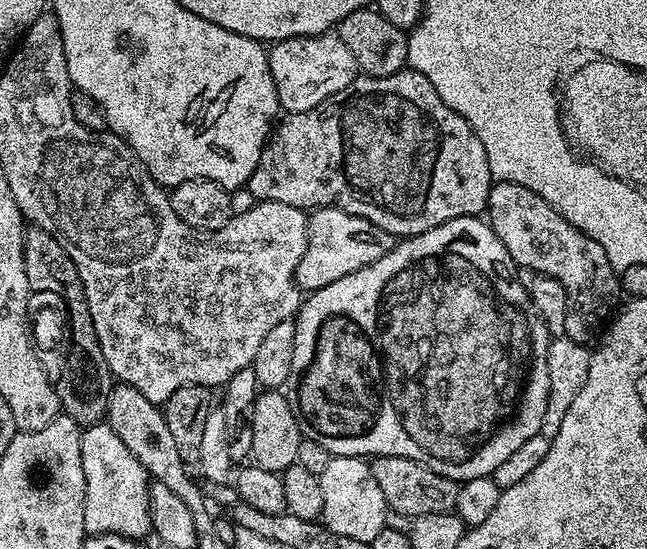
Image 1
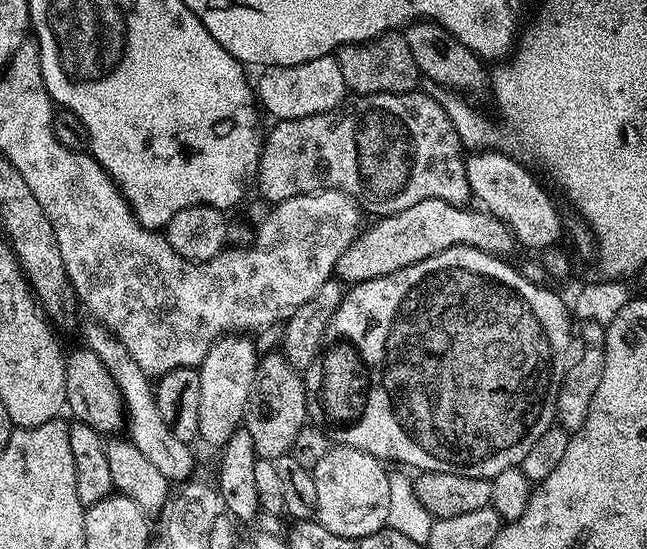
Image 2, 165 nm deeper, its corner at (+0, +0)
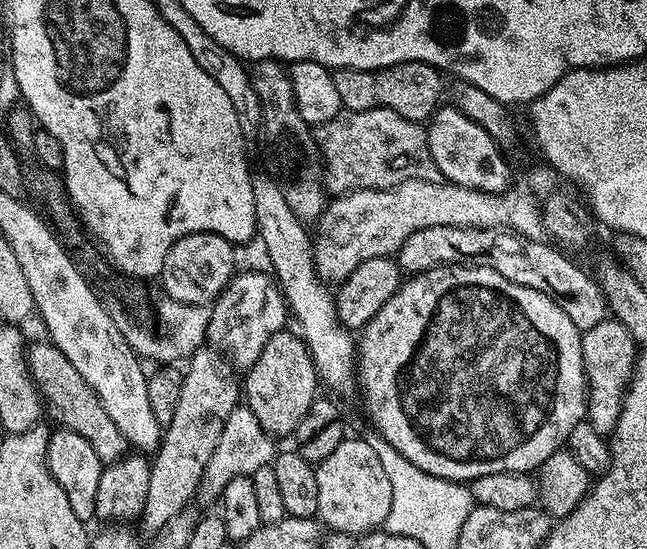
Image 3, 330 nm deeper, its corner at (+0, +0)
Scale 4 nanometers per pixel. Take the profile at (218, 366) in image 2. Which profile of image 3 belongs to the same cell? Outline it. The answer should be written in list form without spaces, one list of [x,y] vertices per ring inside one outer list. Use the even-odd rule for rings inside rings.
[[[237,271],[231,282],[212,301],[213,314],[208,328],[207,343],[227,357],[236,370],[252,368],[254,362],[258,362],[258,354],[262,354],[262,346],[266,346],[266,342],[270,342],[274,334],[285,331],[287,324],[284,323],[290,320],[288,305],[284,303],[284,294],[280,291],[279,284],[267,271],[264,272]]]

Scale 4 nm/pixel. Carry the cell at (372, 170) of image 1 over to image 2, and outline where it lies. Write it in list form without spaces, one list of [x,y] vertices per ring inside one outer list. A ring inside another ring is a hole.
[[[427,91],[353,95],[334,112],[276,120],[273,125],[262,142],[258,173],[260,192],[272,200],[273,205],[281,204],[286,198],[303,196],[305,192],[335,188],[352,197],[365,213],[373,212],[373,217],[379,218],[410,210],[410,206],[418,206],[418,202],[430,198],[464,206],[472,196],[464,165],[466,149],[458,138],[458,130],[454,130],[454,122],[450,122],[446,110],[442,110],[439,102]]]

